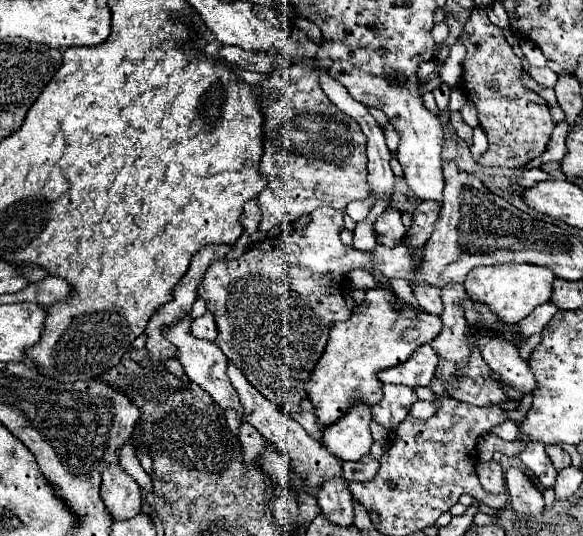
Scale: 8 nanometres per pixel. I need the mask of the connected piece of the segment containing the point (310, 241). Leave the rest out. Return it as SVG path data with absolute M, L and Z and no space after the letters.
M321 206L311 214L311 222L303 230L295 230L293 234L277 240L263 240L249 250L245 250L237 260L217 260L213 262L201 284L197 286L199 298L205 300L207 310L215 316L217 324L217 346L223 354L243 372L243 376L255 386L269 402L275 406L287 406L299 412L299 402L305 398L305 384L321 358L327 338L329 326L335 320L349 320L351 308L347 306L341 286L343 276L351 268L375 268L387 274L389 278L411 280L415 260L409 256L409 250L399 244L397 248L385 248L379 244L375 252L361 252L355 248L347 248L339 234L343 230L343 214L335 208Z

